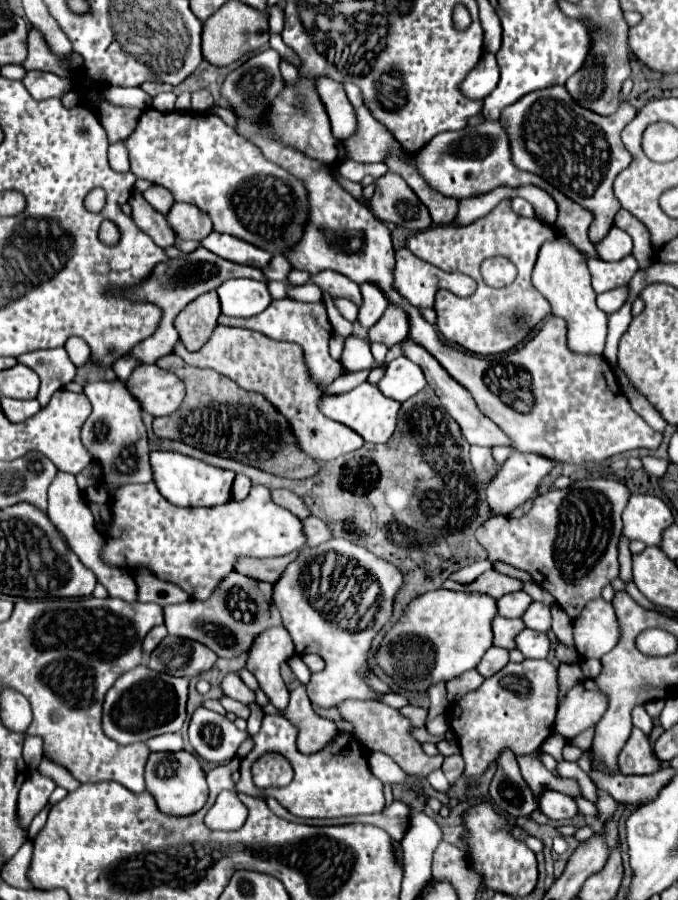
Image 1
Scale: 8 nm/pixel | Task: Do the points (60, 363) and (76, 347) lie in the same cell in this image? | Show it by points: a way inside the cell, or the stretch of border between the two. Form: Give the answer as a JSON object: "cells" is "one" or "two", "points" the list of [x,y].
{"cells":"two","points":[[64,347],[66,349],[66,352],[68,353],[68,356],[70,357],[70,360],[74,363],[74,366],[76,366],[77,369]]}

